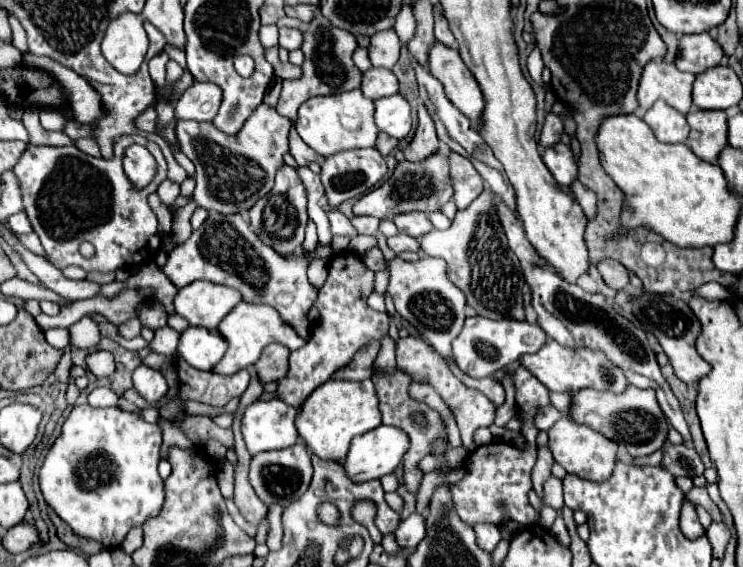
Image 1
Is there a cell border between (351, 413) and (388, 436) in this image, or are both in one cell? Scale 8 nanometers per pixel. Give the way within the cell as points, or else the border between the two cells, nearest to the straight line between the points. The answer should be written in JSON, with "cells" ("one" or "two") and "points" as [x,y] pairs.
{"cells":"two","points":[[341,463],[346,458],[351,440],[354,437],[369,433],[382,424]]}

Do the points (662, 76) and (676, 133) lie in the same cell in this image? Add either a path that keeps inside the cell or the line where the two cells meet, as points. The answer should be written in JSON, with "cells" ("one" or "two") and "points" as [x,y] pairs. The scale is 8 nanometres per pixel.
{"cells":"two","points":[[642,113],[651,109],[654,103],[662,100],[668,103],[670,107],[676,109],[676,111],[687,115]]}

